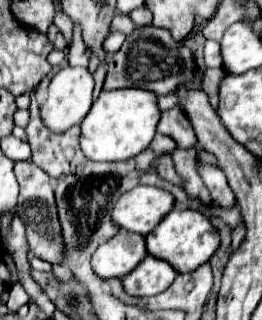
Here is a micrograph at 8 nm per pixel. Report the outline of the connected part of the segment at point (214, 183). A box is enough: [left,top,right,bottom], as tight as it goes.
[197,167,235,207]

